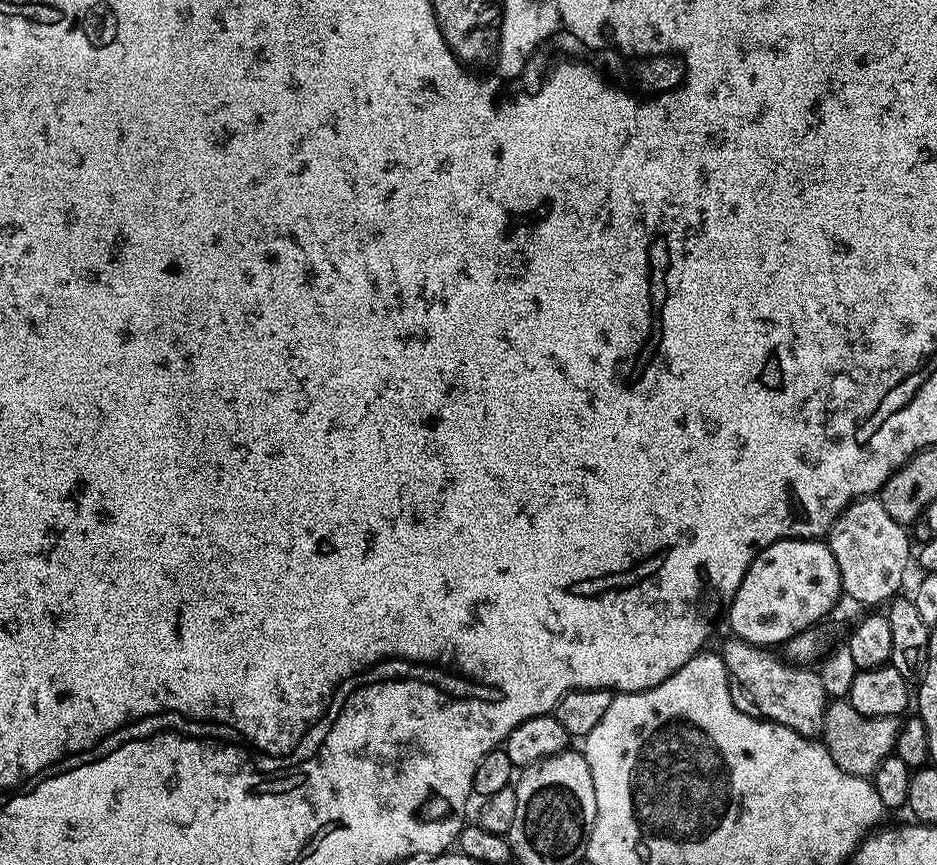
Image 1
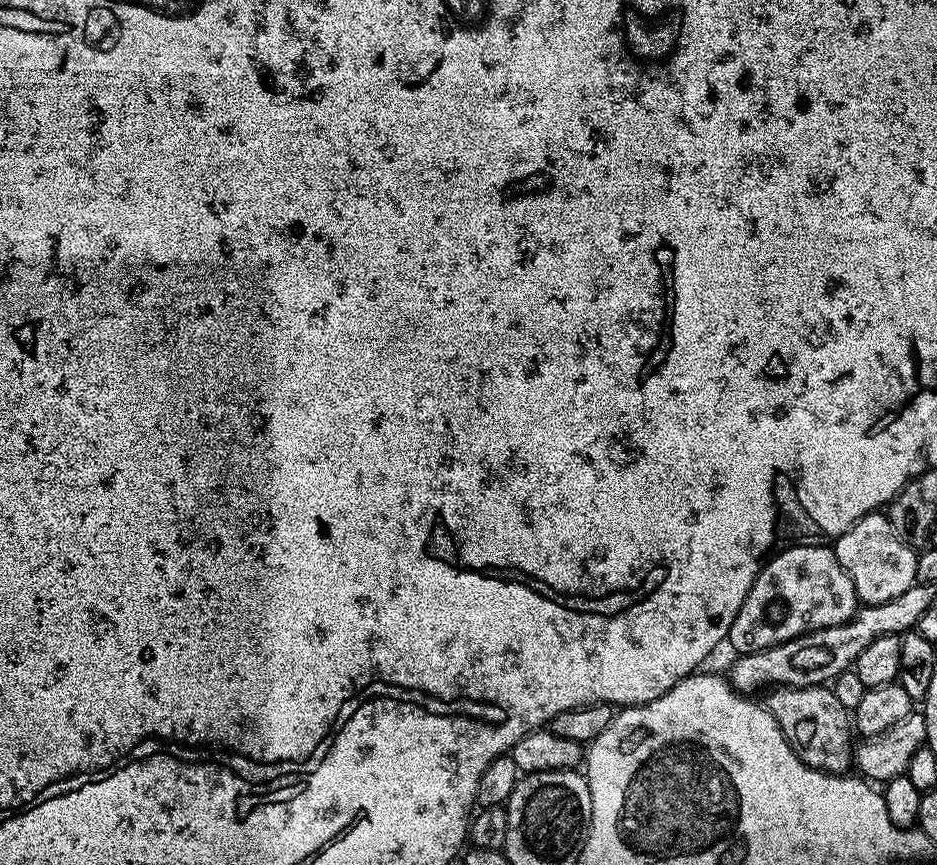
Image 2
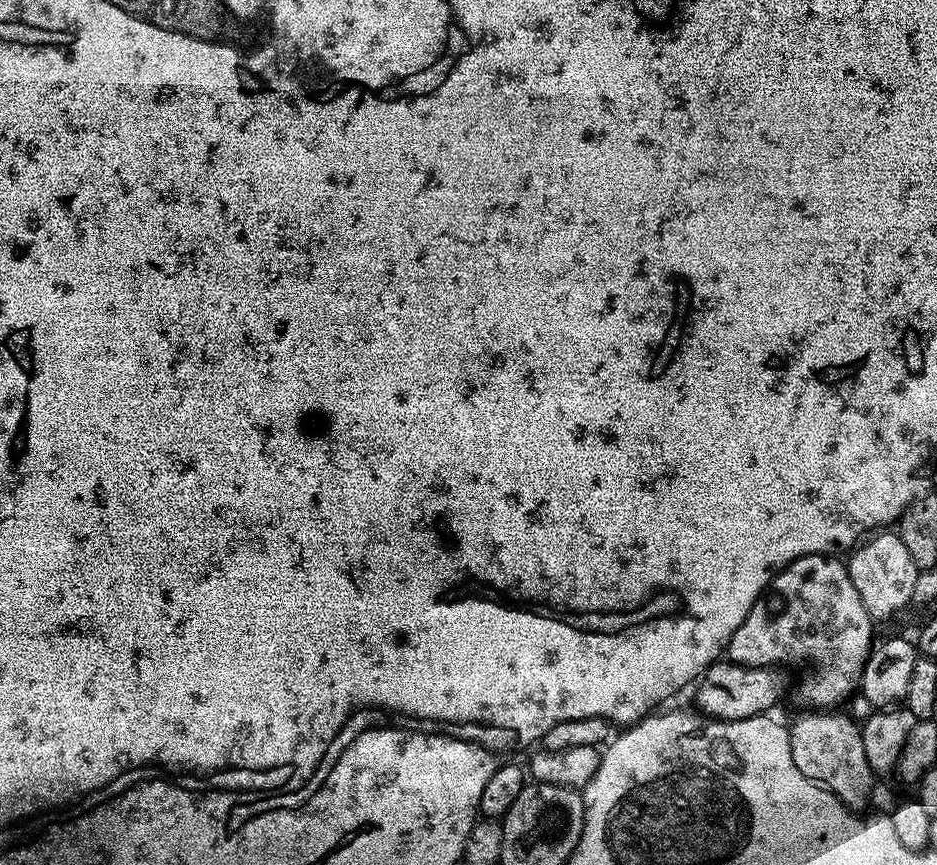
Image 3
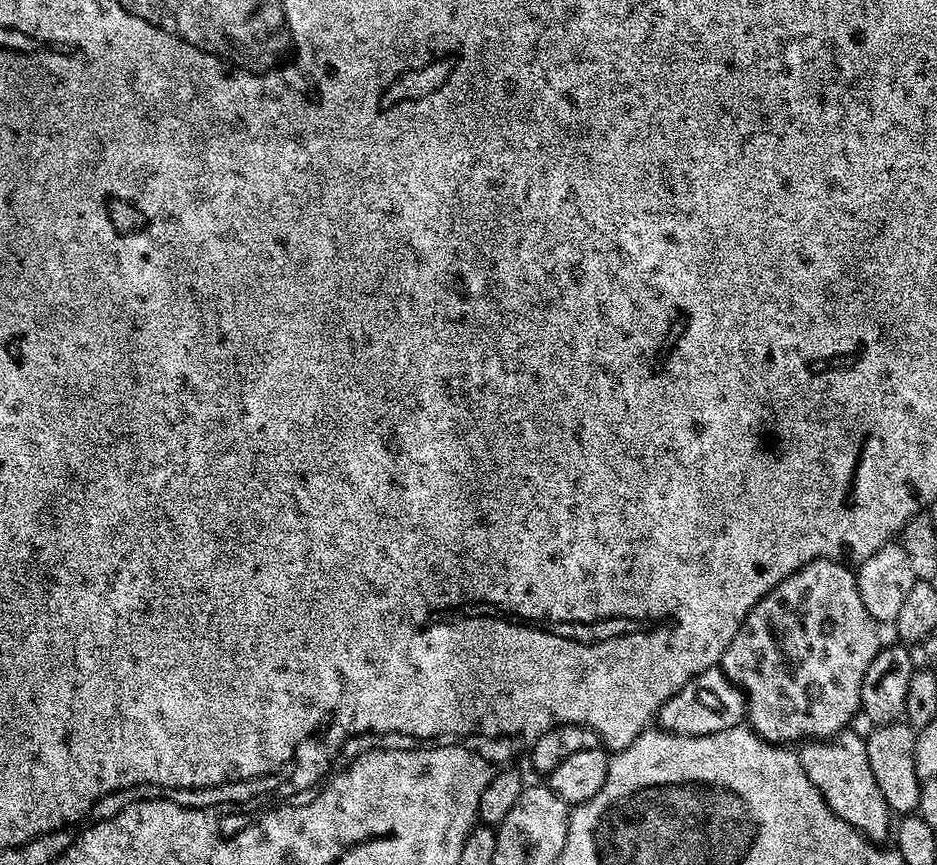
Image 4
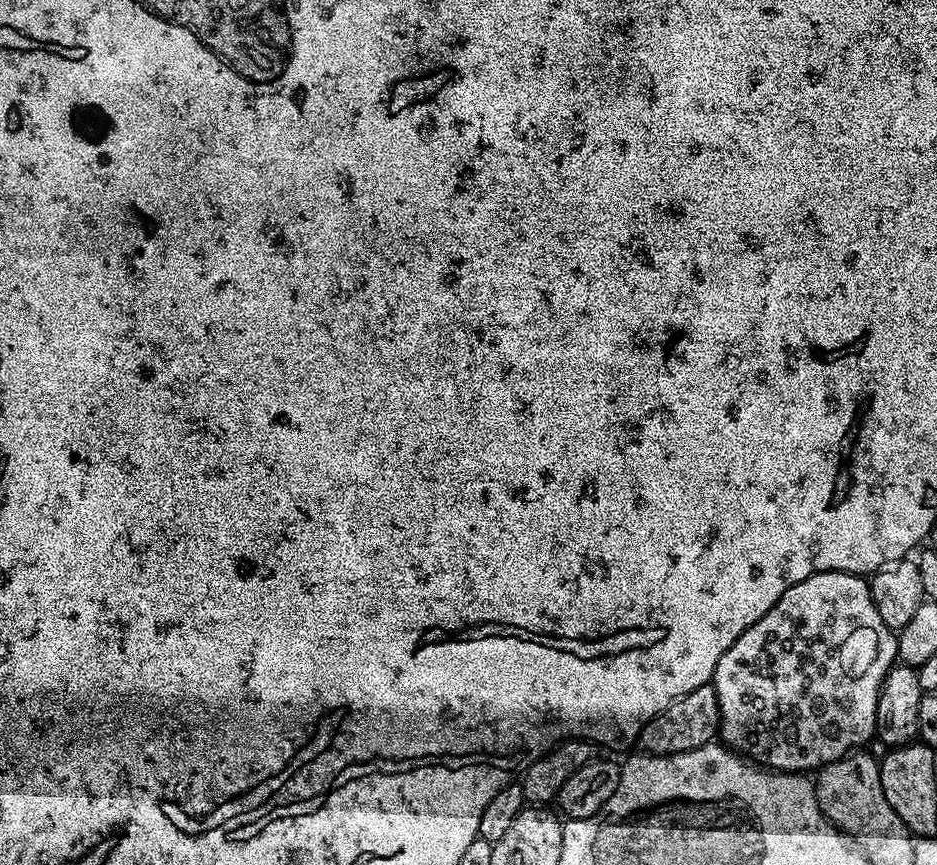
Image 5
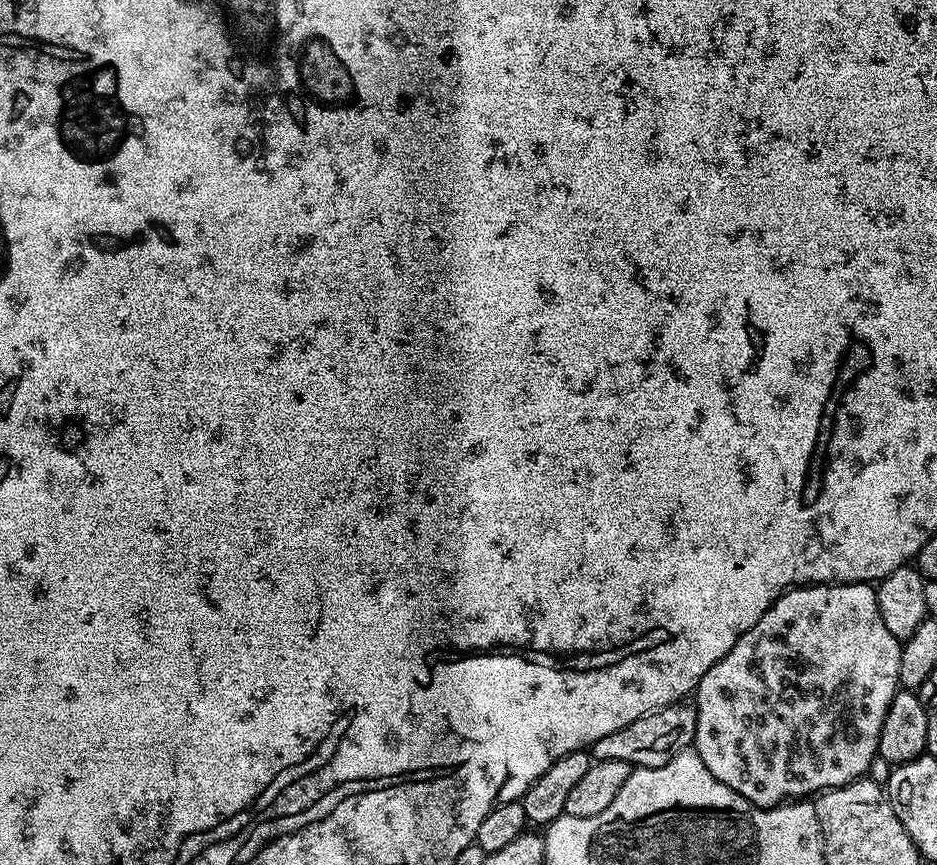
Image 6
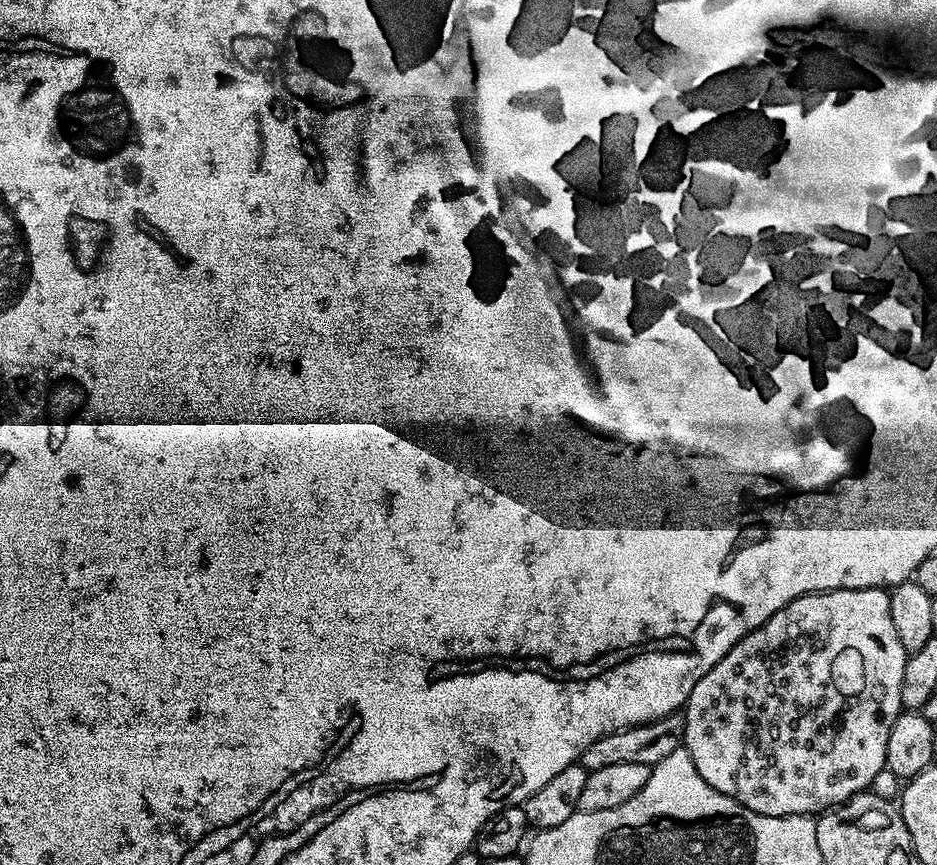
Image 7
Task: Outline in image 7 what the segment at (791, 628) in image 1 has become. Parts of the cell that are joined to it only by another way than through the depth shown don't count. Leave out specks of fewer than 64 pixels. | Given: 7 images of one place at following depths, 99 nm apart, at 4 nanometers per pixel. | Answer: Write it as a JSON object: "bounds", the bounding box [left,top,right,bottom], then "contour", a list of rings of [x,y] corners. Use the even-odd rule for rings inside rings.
{"bounds":[684,588,909,816],"contour":[[[839,588],[833,592],[812,592],[809,596],[790,602],[782,610],[775,612],[758,630],[746,634],[733,648],[700,679],[684,705],[684,743],[698,774],[714,790],[734,798],[742,806],[763,816],[810,816],[844,804],[860,792],[869,791],[878,772],[885,768],[886,742],[890,739],[890,726],[902,711],[899,694],[902,691],[903,670],[909,653],[904,651],[902,642],[894,630],[890,619],[890,598],[882,588],[859,588],[846,590]]]}

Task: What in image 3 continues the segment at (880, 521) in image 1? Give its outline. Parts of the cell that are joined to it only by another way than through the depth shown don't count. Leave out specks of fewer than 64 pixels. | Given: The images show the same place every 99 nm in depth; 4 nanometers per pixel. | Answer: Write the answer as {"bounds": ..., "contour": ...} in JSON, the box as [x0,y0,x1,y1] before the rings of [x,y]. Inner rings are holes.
{"bounds":[846,530,918,622],"contour":[[[880,530],[869,535],[851,549],[846,567],[850,582],[854,582],[854,590],[858,590],[858,598],[862,598],[862,606],[866,606],[873,621],[880,622],[912,604],[918,569],[914,558],[910,558],[910,550],[902,546],[902,538],[895,531]]]}

